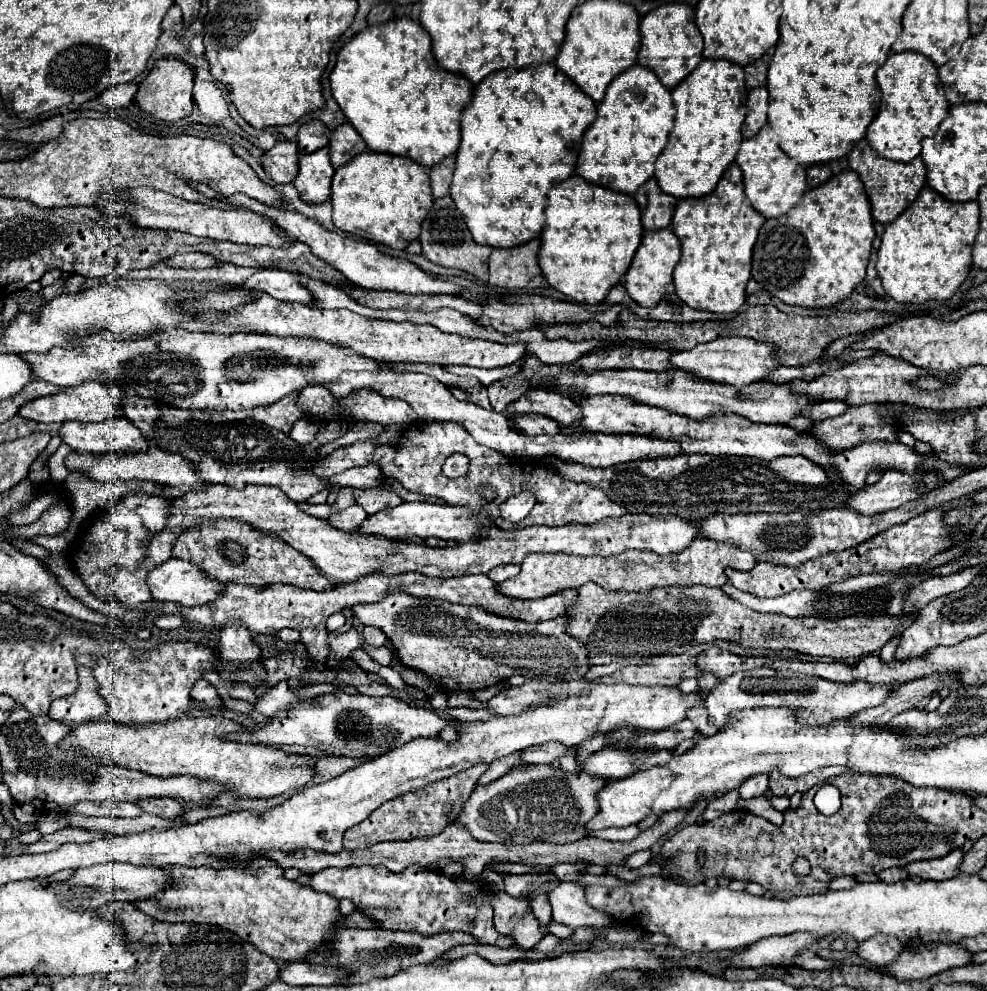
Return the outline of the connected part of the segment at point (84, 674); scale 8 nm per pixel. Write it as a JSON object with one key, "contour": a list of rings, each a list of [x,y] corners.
{"contour":[[[80,667],[78,675],[80,675],[80,689],[62,699],[54,699],[48,711],[50,719],[68,725],[80,725],[80,723],[98,721],[106,715],[108,707],[102,695],[98,693],[96,681],[90,675],[90,671]]]}

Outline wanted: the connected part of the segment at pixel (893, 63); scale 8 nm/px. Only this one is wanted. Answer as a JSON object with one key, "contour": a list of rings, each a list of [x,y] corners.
{"contour":[[[894,53],[876,71],[882,91],[882,105],[868,127],[866,141],[884,159],[910,161],[920,155],[920,141],[932,137],[938,125],[946,119],[950,103],[944,97],[944,87],[938,81],[936,65],[920,53]]]}

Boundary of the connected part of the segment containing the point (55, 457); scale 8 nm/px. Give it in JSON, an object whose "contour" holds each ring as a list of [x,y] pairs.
{"contour":[[[62,443],[58,450],[49,458],[48,465],[50,474],[55,475],[55,480],[59,482],[65,481],[70,471],[65,467],[64,461],[68,454],[71,452],[71,448]]]}

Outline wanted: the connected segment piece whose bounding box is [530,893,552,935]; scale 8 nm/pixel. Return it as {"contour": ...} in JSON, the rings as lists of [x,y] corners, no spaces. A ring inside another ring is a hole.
{"contour":[[[538,895],[536,899],[530,901],[530,911],[534,913],[534,917],[540,921],[540,931],[544,935],[548,935],[548,925],[552,921],[552,911],[550,911],[550,903],[546,899],[546,895]]]}

